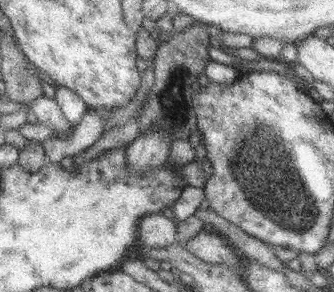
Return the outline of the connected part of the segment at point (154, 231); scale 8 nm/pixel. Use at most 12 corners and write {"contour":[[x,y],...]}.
{"contour":[[162,212],[141,222],[140,242],[157,250],[175,246],[179,224]]}

